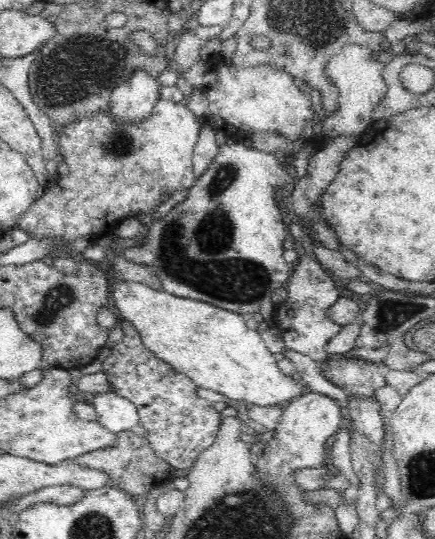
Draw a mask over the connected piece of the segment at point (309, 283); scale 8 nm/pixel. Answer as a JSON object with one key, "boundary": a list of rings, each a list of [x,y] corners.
{"boundary":[[[312,254],[301,255],[292,266],[289,281],[285,285],[288,298],[283,305],[277,307],[275,313],[275,321],[281,329],[285,347],[308,355],[320,364],[327,361],[326,347],[329,339],[333,339],[342,328],[329,320],[325,312],[340,298],[335,279]]]}

